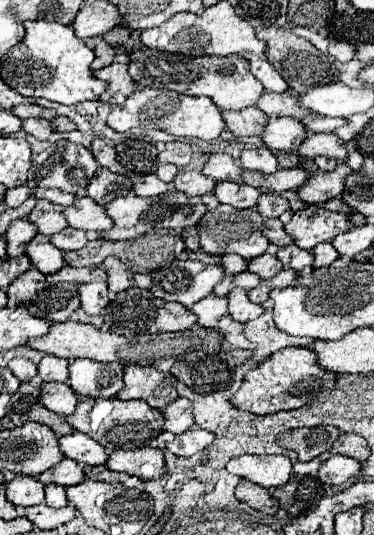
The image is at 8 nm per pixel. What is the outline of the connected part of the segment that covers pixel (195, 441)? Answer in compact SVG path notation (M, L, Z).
M194 427L182 435L176 435L176 439L172 443L168 443L168 449L174 455L182 455L182 457L190 457L206 447L210 447L214 443L216 435L212 435L210 431L204 431L200 427Z

